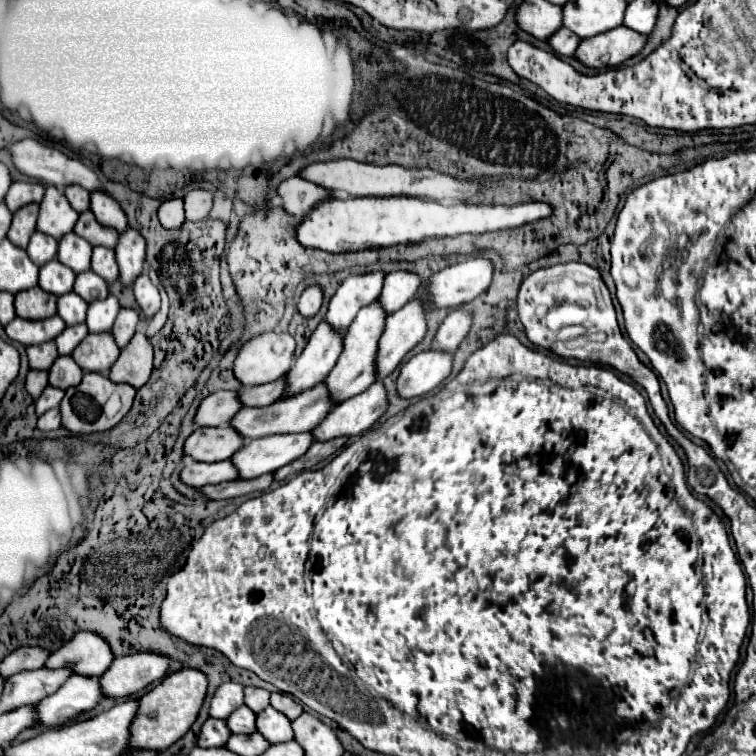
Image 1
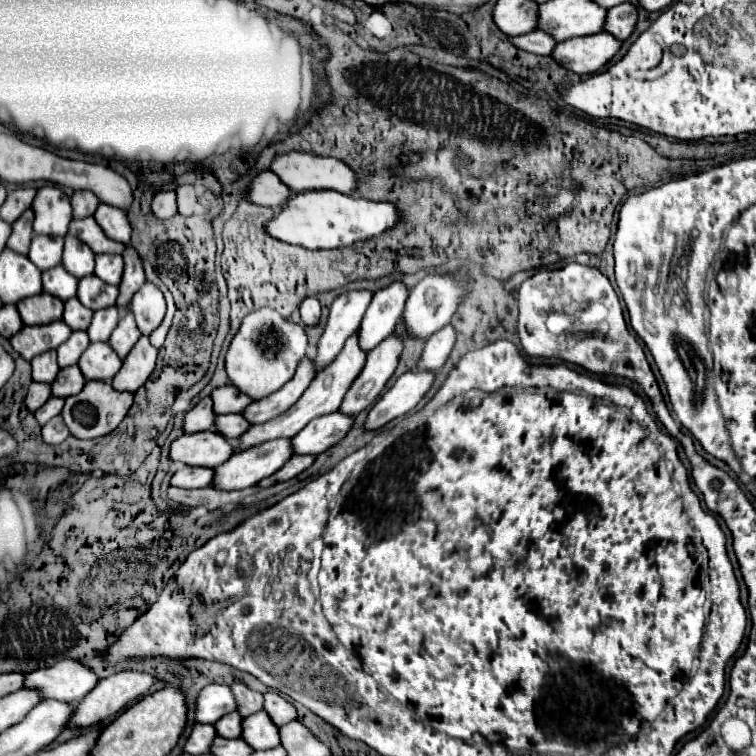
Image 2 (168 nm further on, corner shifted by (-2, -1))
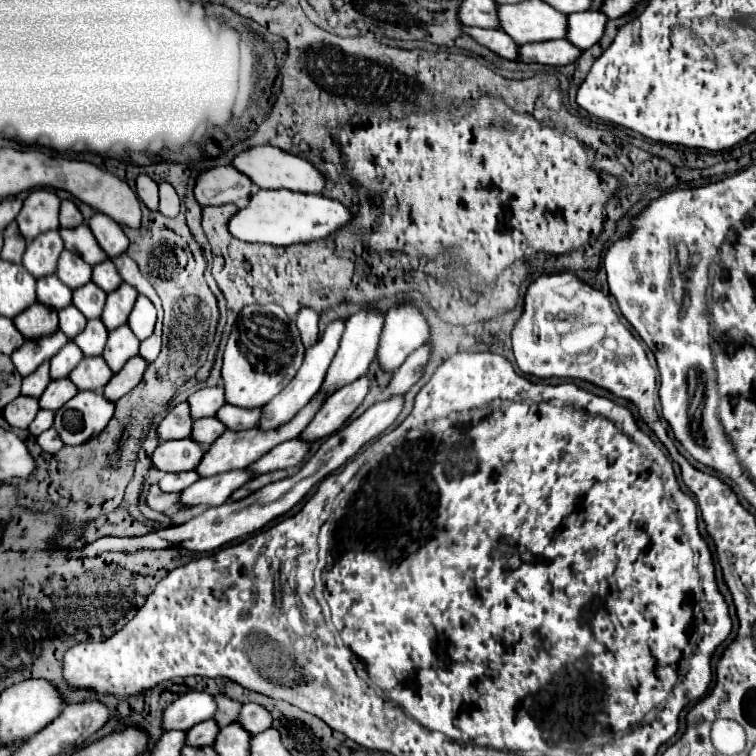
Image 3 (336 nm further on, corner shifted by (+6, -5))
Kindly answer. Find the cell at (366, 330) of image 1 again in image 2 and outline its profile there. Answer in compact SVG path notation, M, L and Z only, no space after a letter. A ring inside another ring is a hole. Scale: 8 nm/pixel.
M356 333L346 341L342 353L324 369L320 371L314 381L310 383L310 387L304 391L304 395L286 411L282 413L280 417L276 419L270 419L262 425L252 425L248 427L248 431L244 435L240 435L240 443L236 447L236 451L244 451L244 449L250 449L250 447L256 447L256 445L262 445L266 441L272 441L272 439L292 439L292 435L296 435L300 429L304 429L312 419L316 417L322 417L322 415L330 415L330 413L336 413L348 387L352 385L352 381L358 377L358 373L362 371L366 363L366 355L364 351L358 349L358 343L356 343Z

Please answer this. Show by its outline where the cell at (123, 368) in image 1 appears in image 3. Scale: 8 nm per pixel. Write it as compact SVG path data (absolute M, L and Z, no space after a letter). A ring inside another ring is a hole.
M140 355L128 359L128 363L104 387L104 397L110 401L118 401L120 397L124 397L128 391L132 391L142 381L146 367L148 367L148 361L142 359Z

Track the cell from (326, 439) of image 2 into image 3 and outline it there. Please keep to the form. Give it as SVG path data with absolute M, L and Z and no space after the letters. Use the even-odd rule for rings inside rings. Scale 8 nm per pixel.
M296 437L290 441L284 441L276 445L272 451L268 451L264 457L260 457L256 463L250 465L250 469L256 475L262 475L266 471L276 471L276 469L288 469L296 467L302 463L302 459L308 455L312 443L306 443L306 439Z

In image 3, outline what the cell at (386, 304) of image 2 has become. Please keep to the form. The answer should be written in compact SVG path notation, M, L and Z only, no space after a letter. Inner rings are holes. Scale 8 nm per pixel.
M374 309L358 311L346 321L346 329L344 329L344 335L342 335L342 341L340 341L340 349L338 349L338 353L336 353L336 357L334 357L328 373L326 373L324 385L320 387L324 393L340 389L340 387L344 387L344 385L348 385L348 383L352 383L358 377L368 373L368 367L376 357L376 347L378 347L382 327L384 327L384 315L380 311L374 311Z

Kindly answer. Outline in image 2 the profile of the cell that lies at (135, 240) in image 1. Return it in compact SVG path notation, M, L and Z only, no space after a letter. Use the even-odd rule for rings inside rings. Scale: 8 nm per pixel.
M126 247L126 251L122 253L122 257L124 257L126 265L124 265L122 281L118 285L120 295L118 295L116 307L118 309L128 309L132 295L144 285L146 277L144 277L144 269L142 269L142 263L140 263L140 255L132 247Z

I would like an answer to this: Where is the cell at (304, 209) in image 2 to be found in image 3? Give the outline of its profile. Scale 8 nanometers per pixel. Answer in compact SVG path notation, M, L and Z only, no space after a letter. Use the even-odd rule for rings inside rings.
M258 189L250 197L250 205L240 209L228 223L230 233L236 239L248 243L268 243L268 245L296 245L296 243L312 243L330 237L332 233L348 227L352 223L352 211L336 199L312 193L296 193L288 189L266 191Z

